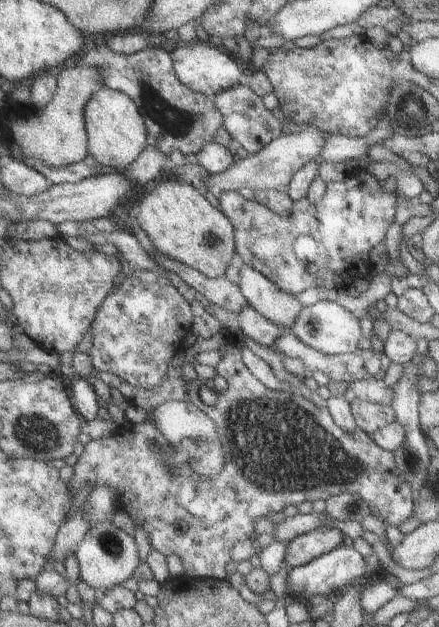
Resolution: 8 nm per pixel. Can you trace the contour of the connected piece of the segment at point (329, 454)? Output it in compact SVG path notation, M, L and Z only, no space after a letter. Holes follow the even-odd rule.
M221 344L219 346L221 359L216 366L216 375L225 379L228 388L215 394L215 402L208 406L203 404L199 390L205 384L207 388L211 381L200 383L198 380L183 382L176 375L176 371L168 380L151 389L141 389L133 386L119 376L112 373L99 373L99 378L109 388L118 389L124 398L134 406L142 406L146 410L147 418L142 424L134 424L129 430L109 438L91 439L85 446L84 453L79 457L74 467L72 478L72 492L91 485L113 486L121 492L123 510L133 522L144 526L150 537L152 549L166 556L176 555L183 565L183 576L198 579L228 578L227 564L231 562L231 548L235 544L249 540L251 533L255 533L255 521L271 518L273 514L283 508L301 502L317 500L327 501L343 492L357 494L381 523L400 526L410 520L413 511L412 488L409 487L401 474L397 472L396 458L393 451L383 450L377 446L372 435L364 431L348 432L337 426L327 407L321 408L305 398L289 391L269 390L263 382L259 382L251 370L243 364L241 350L237 344ZM181 400L195 404L199 410L205 412L217 426L217 434L221 436L223 450L227 456L225 468L215 477L202 477L195 473L189 462L199 460L210 450L209 442L187 438L181 444L172 447L165 440L161 430L157 430L153 414L158 406L165 402Z

